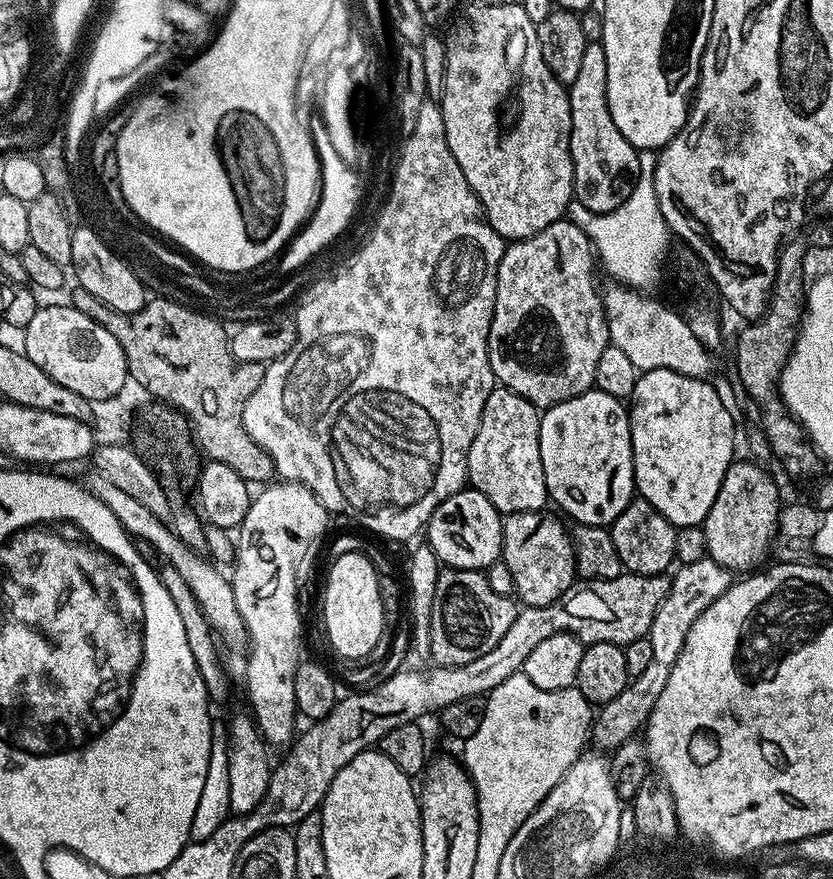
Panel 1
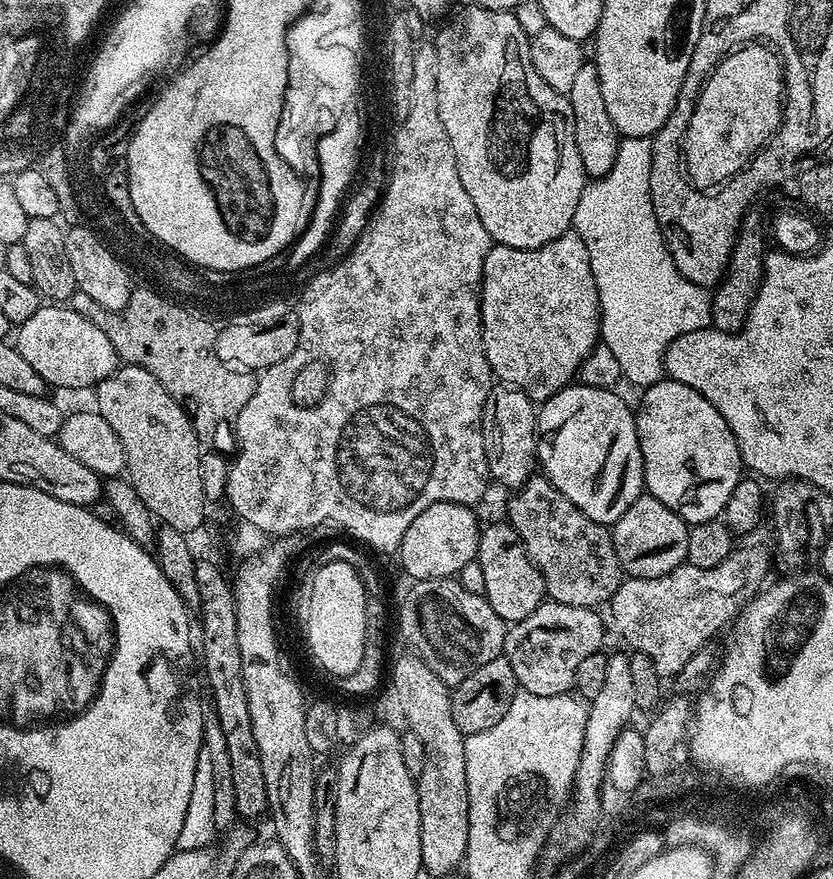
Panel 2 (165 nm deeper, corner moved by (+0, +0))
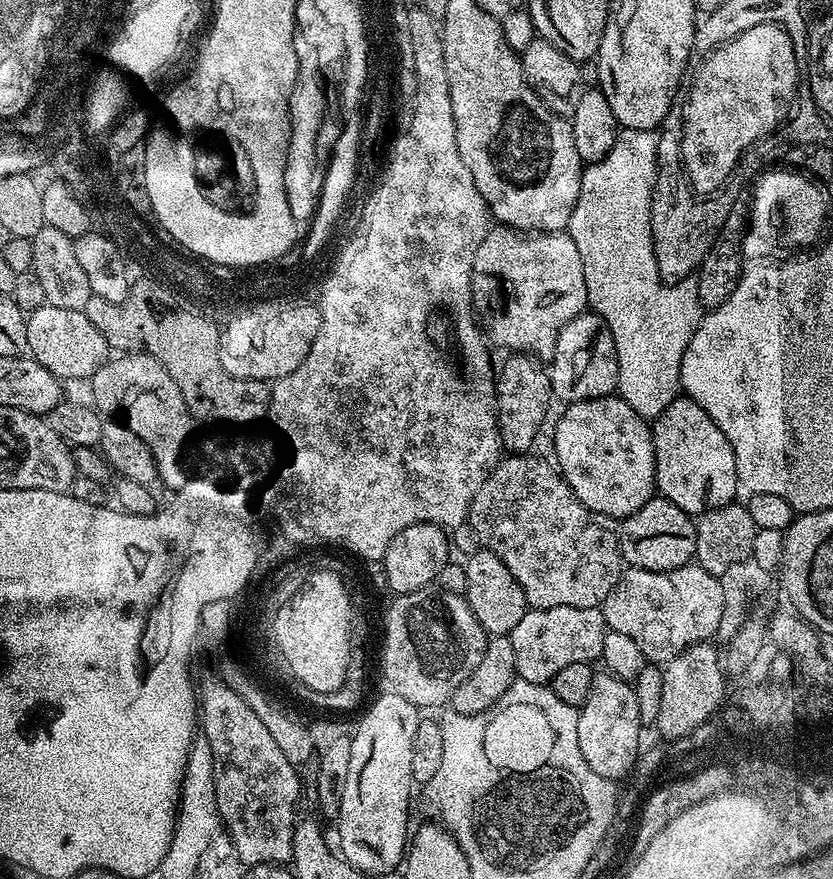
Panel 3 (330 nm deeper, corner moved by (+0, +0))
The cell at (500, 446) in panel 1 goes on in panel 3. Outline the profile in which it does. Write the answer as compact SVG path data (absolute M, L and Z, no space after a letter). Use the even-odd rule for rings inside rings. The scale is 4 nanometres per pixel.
M527 354L505 355L504 365L499 365L494 376L496 386L496 426L500 434L501 445L509 453L524 454L536 440L544 419L548 416L548 407L554 404L552 383L548 377L548 368L537 357Z

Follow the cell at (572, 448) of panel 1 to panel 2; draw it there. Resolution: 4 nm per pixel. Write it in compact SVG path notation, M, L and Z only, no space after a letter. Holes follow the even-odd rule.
M573 382L543 401L536 417L536 459L543 475L586 518L609 526L645 491L636 417L618 393Z

